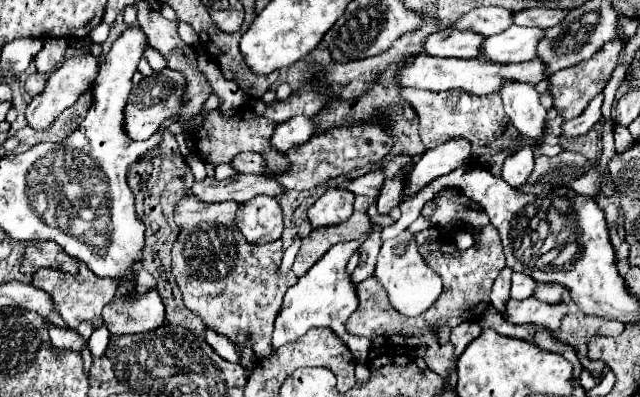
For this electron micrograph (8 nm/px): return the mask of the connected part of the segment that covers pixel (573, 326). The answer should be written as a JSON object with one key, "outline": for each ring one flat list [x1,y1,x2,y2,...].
{"outline":[[572,310,562,318,560,330,556,330,556,338,574,346,578,350,578,358,586,370,602,370,606,364,602,360,588,358,588,342,596,336,610,336,616,338,624,330,622,322,616,320,602,320,588,314,582,314,580,310]]}

